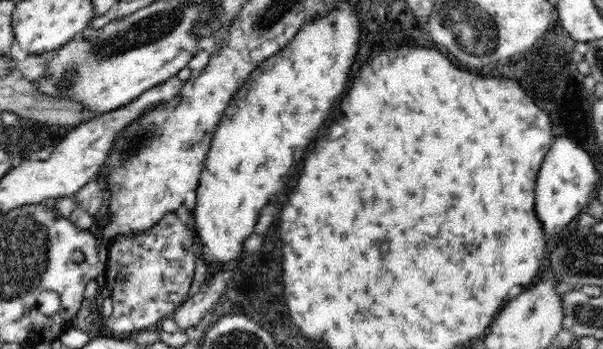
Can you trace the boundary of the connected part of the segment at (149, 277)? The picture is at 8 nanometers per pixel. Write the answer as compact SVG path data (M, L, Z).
M174 212L163 216L162 220L150 230L117 234L108 247L103 250L105 270L102 276L112 300L113 310L105 318L106 328L114 333L134 332L154 328L160 320L172 316L173 312L188 298L188 288L196 266L194 237L188 226L182 223Z

